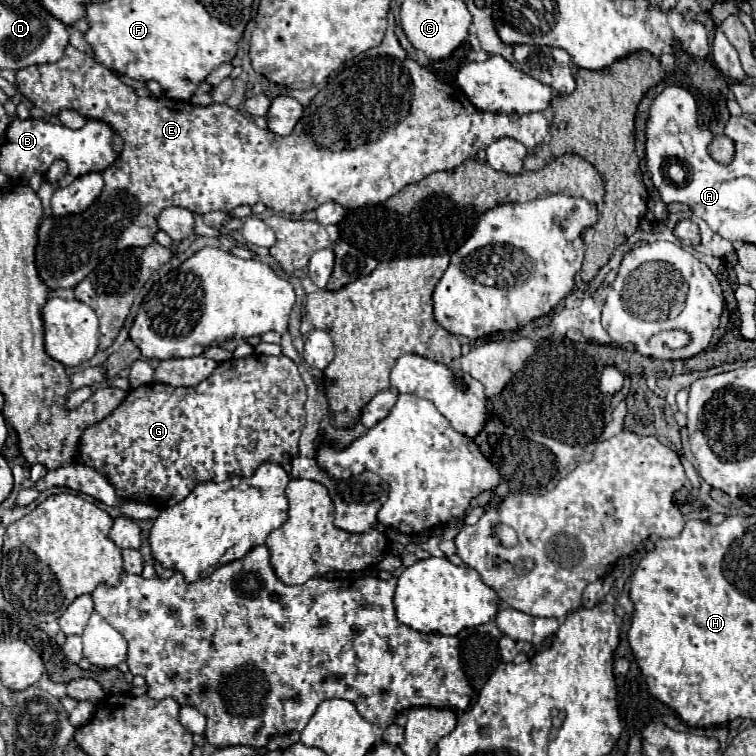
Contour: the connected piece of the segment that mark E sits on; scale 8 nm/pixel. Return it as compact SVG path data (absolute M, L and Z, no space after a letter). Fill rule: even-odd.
M70 44L58 62L26 66L18 70L16 80L16 88L46 114L58 114L62 108L70 108L84 118L102 120L122 136L126 146L116 162L102 172L106 186L90 208L72 216L50 216L40 222L36 268L52 292L74 288L98 266L106 250L150 244L158 230L156 218L168 206L184 206L192 212L208 214L212 210L228 212L240 204L252 206L262 202L274 212L282 210L302 216L332 200L346 210L354 210L366 204L380 204L432 172L452 170L498 138L510 136L526 148L534 148L542 144L550 132L550 122L542 112L524 116L480 112L462 90L440 82L428 68L422 68L414 60L398 60L392 56L362 58L332 76L310 106L304 108L290 136L276 136L270 130L258 128L250 118L232 110L228 104L194 106L170 98L140 98L130 86L122 84L112 70L96 64L86 52Z

